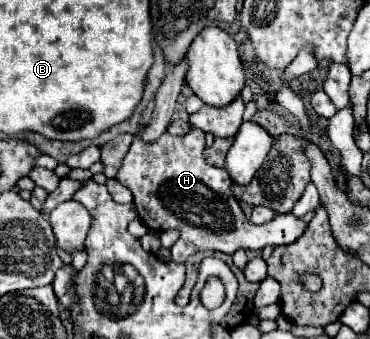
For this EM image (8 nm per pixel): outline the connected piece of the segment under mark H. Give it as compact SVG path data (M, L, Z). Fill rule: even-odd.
M195 127L183 137L173 137L165 131L151 143L135 137L121 161L121 167L117 169L117 181L133 191L139 219L145 221L149 229L181 231L177 243L171 247L171 259L175 263L185 263L191 255L207 249L231 255L239 247L245 247L249 251L263 249L267 245L287 245L305 231L305 223L291 213L277 215L275 221L269 221L265 225L253 225L251 221L247 221L239 201L231 191L231 177L225 169L207 163L203 149L205 133Z

